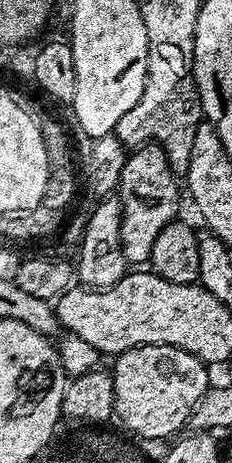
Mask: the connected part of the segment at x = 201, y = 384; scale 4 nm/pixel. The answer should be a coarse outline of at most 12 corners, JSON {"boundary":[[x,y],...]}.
{"boundary":[[144,343],[113,363],[114,413],[169,440],[212,386],[207,364]]}

